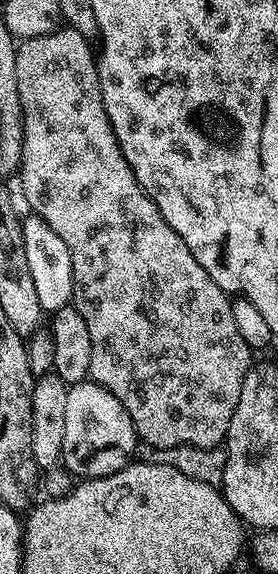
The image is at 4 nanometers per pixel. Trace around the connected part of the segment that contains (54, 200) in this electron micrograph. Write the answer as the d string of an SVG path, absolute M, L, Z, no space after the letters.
M62 26L48 36L21 41L17 45L16 76L18 89L22 99L22 116L24 124L24 142L22 143L22 196L26 199L29 211L35 216L44 218L61 240L68 246L68 254L72 254L72 270L74 271L74 298L72 307L88 322L88 335L92 338L92 366L89 379L95 384L104 386L128 410L134 423L134 433L139 441L157 448L175 448L181 444L191 444L201 448L217 448L228 434L228 426L232 422L232 414L236 414L236 402L240 402L240 390L244 386L244 378L252 366L252 349L244 338L240 338L240 329L232 318L232 300L227 292L220 290L212 278L208 278L208 270L192 258L192 250L184 246L184 238L164 222L156 202L152 202L146 191L136 182L136 174L132 174L132 166L124 158L120 150L120 142L108 122L108 114L104 110L102 91L98 81L98 61L95 49L90 49L91 41L77 29Z

